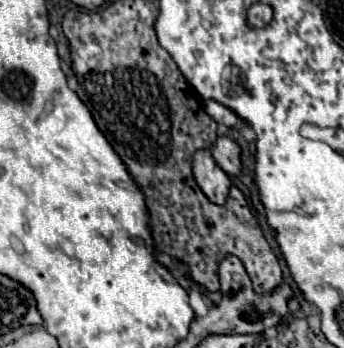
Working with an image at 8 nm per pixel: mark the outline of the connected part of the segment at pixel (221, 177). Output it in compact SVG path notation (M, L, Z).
M197 150L193 154L193 176L203 194L213 202L223 206L229 192L227 174L215 164L209 150Z

